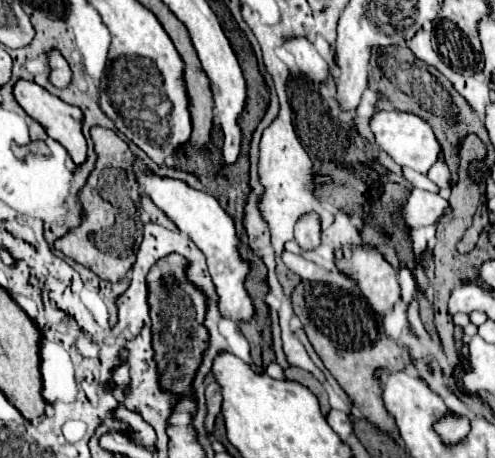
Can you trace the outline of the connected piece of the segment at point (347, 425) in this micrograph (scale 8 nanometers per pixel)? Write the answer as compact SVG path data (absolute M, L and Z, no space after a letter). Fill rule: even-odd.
M331 410L329 416L327 416L327 422L329 422L329 426L331 426L343 440L347 440L347 438L351 436L351 432L353 432L353 424L351 424L347 412Z

